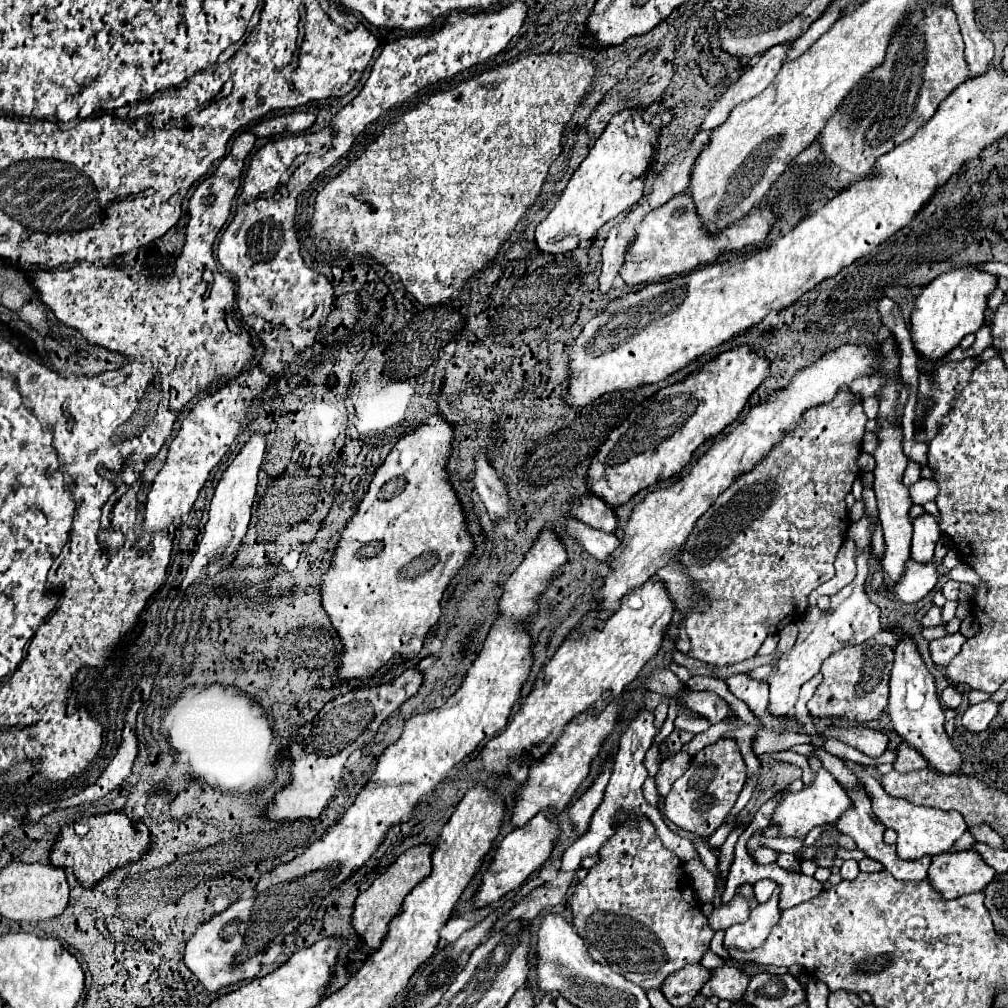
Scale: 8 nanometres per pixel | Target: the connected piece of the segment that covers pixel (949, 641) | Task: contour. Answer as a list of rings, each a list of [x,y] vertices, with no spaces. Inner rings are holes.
[[[953,633],[953,635],[945,635],[941,639],[933,639],[929,643],[933,661],[937,665],[949,665],[951,659],[961,651],[961,647],[963,647],[965,641],[967,641],[967,637],[961,635],[961,633]]]

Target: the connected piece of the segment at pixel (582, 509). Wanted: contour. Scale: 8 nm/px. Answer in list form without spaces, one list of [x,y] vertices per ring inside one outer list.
[[[587,495],[579,503],[575,503],[575,517],[599,531],[605,533],[617,531],[617,517],[613,509],[603,499],[597,499],[595,495]]]

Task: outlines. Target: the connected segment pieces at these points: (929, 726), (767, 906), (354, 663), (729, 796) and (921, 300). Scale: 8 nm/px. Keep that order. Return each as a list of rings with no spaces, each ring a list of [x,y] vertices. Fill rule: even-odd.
[[[905,633],[903,637],[897,639],[893,651],[895,651],[895,659],[893,659],[893,671],[889,681],[891,693],[887,705],[893,729],[905,739],[905,743],[909,743],[913,749],[919,749],[919,753],[925,759],[929,759],[931,767],[935,767],[945,775],[955,773],[961,765],[961,755],[951,745],[951,739],[943,729],[943,707],[939,703],[935,677],[931,675],[931,671],[927,669],[919,653],[917,639],[911,633]]]
[[[779,885],[769,901],[759,903],[755,909],[751,909],[747,921],[733,925],[725,931],[725,947],[739,947],[743,951],[753,951],[763,947],[765,939],[773,931],[773,927],[781,919],[779,909]]]
[[[439,421],[437,425],[421,425],[399,439],[385,463],[377,469],[357,513],[341,533],[331,569],[321,581],[323,609],[331,617],[345,647],[337,677],[363,679],[369,669],[389,665],[395,655],[413,659],[421,651],[429,629],[439,621],[445,589],[473,555],[475,541],[467,529],[463,503],[447,471],[453,433],[453,423]]]
[[[719,739],[715,745],[701,749],[693,759],[689,769],[677,783],[673,783],[671,793],[665,797],[665,817],[679,825],[681,829],[693,831],[707,837],[717,831],[735,807],[735,801],[747,781],[747,765],[733,739]]]
[[[955,265],[951,267],[951,271],[935,277],[921,291],[911,313],[911,339],[915,343],[915,349],[929,361],[947,355],[953,347],[959,345],[965,335],[975,333],[983,325],[987,301],[995,289],[997,275],[983,271],[979,265]]]

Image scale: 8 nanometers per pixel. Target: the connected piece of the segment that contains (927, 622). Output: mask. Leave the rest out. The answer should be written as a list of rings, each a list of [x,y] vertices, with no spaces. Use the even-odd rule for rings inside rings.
[[[933,605],[927,613],[925,613],[925,617],[921,619],[921,623],[925,625],[925,627],[931,627],[931,625],[939,625],[941,623],[941,607],[937,607],[937,605]]]

